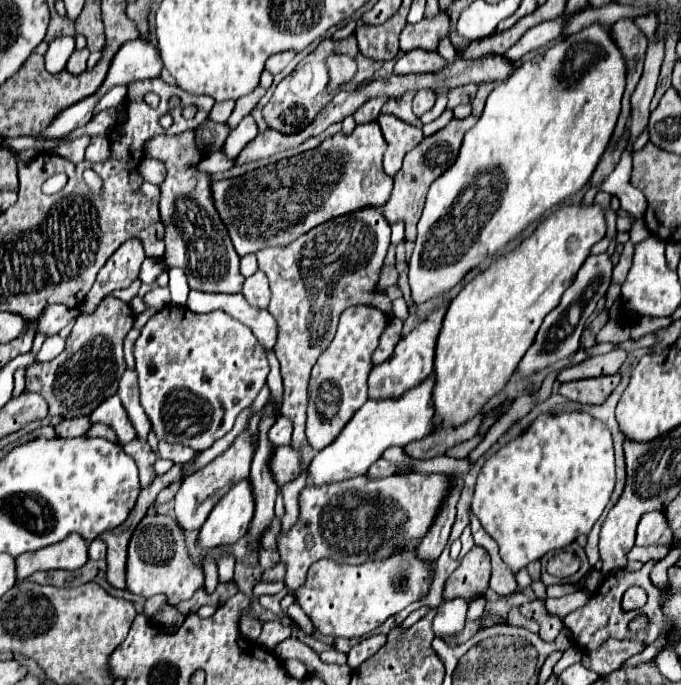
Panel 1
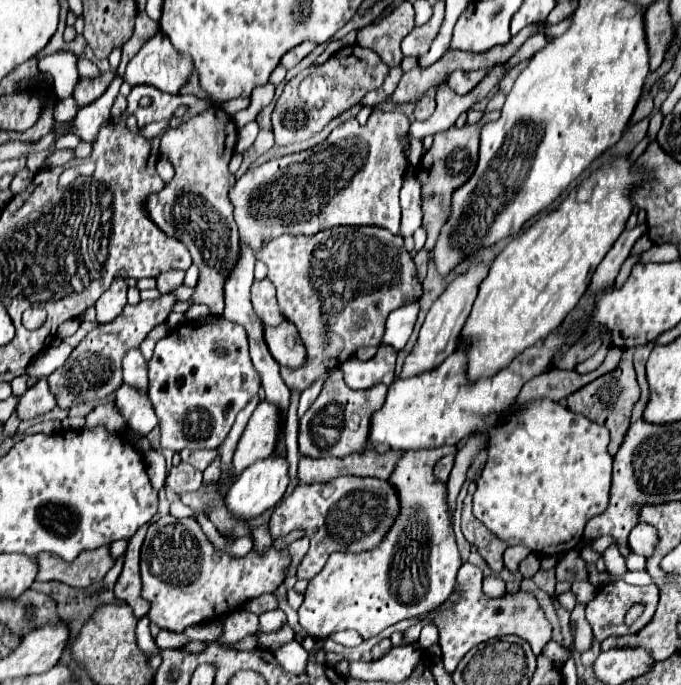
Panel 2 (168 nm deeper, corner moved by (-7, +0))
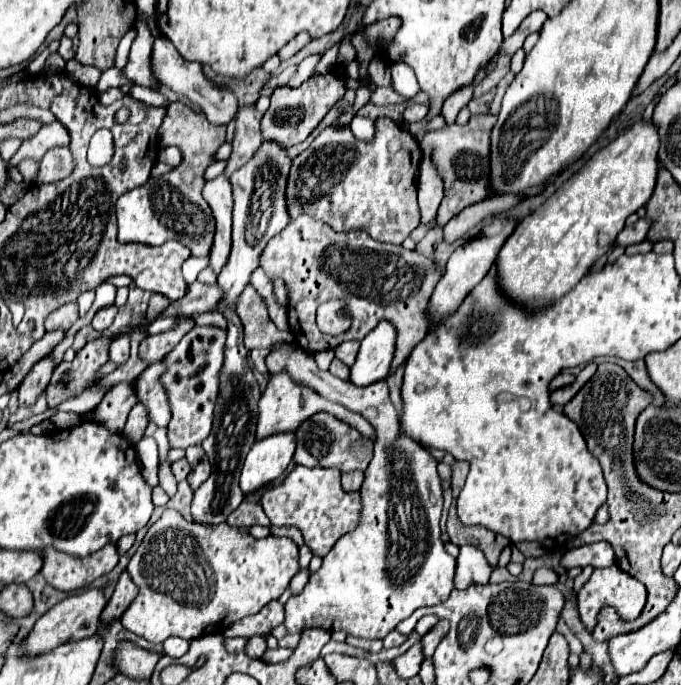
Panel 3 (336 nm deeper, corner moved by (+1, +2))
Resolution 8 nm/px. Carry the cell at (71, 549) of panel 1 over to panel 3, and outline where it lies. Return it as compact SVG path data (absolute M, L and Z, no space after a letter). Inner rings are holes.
M106 545L90 557L70 557L56 549L44 549L42 575L46 581L60 591L74 591L88 587L94 580L110 573L118 565L116 545Z

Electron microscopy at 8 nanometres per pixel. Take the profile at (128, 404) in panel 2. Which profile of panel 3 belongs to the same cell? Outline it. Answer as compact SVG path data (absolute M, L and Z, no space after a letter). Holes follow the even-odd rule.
M154 363L136 379L134 387L138 391L138 399L150 411L150 421L154 421L158 427L168 427L170 405L166 403L166 389L162 389L162 381L158 381L162 373L166 373L166 365Z

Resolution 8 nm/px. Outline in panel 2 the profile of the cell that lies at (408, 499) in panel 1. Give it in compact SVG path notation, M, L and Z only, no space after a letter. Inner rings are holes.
M338 477L328 483L300 483L294 493L284 499L272 513L270 535L272 539L284 537L290 531L302 529L310 539L310 549L298 565L298 579L312 579L326 563L330 553L346 551L360 553L378 547L386 537L386 531L398 519L400 499L392 483L374 477Z

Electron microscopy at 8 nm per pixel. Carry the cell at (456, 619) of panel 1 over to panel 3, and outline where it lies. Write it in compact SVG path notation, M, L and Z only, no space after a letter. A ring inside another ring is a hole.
M284 343L280 351L272 351L266 357L266 365L272 373L286 369L292 379L312 387L324 399L340 403L346 409L360 413L376 431L374 457L366 469L366 479L360 489L362 495L362 521L354 533L342 537L332 551L324 557L322 567L310 575L304 591L294 595L286 603L286 627L290 633L302 633L310 627L320 627L326 631L344 629L348 635L364 639L384 639L396 629L400 621L410 617L416 609L426 605L438 605L446 601L454 587L454 565L456 559L444 551L440 539L440 513L442 513L442 485L436 473L436 459L400 429L398 413L388 397L386 381L376 381L368 387L356 387L350 381L342 381L328 371L320 371L314 357L302 349L292 349L292 343Z

